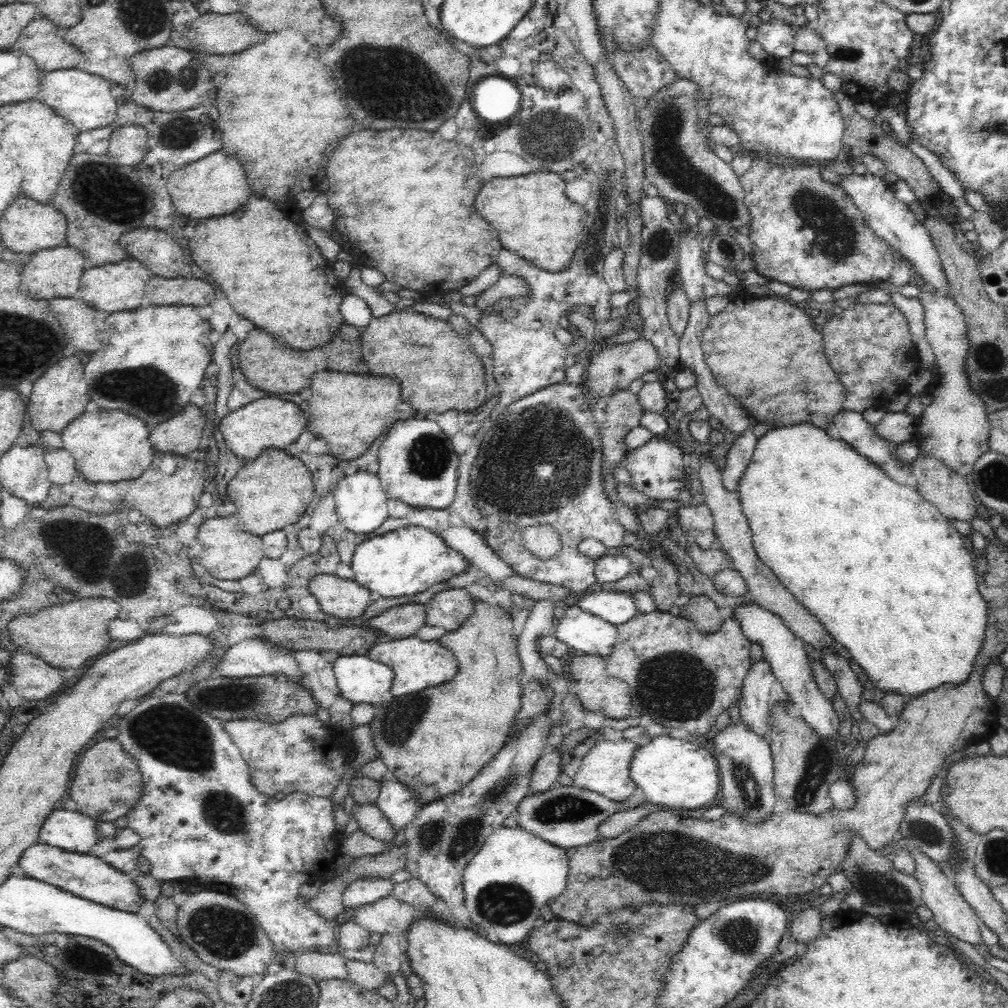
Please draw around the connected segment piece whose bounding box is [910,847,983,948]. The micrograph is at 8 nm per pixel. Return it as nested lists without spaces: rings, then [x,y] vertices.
[[[911,847],[910,851],[916,862],[916,871],[913,876],[921,885],[921,903],[931,910],[934,922],[940,929],[976,948],[978,944],[983,942],[976,911],[964,901],[953,882],[941,872],[941,868],[937,863],[934,863],[932,859],[920,852],[920,849]]]

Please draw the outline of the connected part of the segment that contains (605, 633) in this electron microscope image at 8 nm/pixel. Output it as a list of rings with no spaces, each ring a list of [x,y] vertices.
[[[574,605],[557,620],[553,635],[572,650],[606,658],[616,646],[616,626]]]

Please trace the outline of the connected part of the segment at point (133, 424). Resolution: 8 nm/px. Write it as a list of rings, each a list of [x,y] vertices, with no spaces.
[[[120,410],[86,412],[62,431],[61,437],[63,449],[68,450],[76,462],[78,474],[94,484],[138,478],[151,465],[156,452],[148,442],[146,424]]]

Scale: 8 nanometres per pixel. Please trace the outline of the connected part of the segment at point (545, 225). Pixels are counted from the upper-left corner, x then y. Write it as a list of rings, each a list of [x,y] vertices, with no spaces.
[[[532,172],[520,178],[493,178],[486,181],[478,198],[478,214],[500,232],[504,248],[551,273],[564,270],[578,246],[585,208],[568,200],[565,180],[556,173]]]

